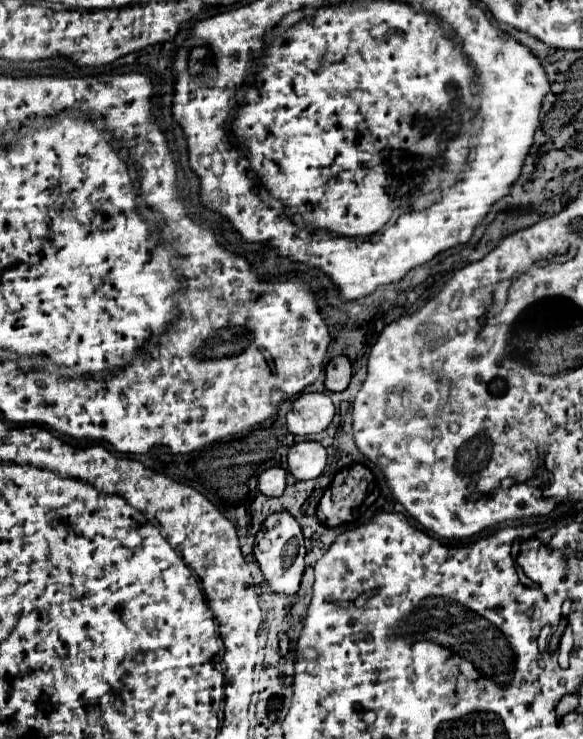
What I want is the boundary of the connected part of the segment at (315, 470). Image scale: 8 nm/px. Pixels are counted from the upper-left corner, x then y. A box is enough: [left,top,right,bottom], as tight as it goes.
[287,442,327,482]

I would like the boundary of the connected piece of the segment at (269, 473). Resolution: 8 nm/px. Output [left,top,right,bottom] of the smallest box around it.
[259,466,287,496]

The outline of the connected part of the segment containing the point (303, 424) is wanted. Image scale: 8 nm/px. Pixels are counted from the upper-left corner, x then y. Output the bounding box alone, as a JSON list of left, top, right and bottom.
[287,394,335,436]

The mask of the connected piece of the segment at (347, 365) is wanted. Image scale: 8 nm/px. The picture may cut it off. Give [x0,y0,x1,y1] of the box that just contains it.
[325,356,351,392]

